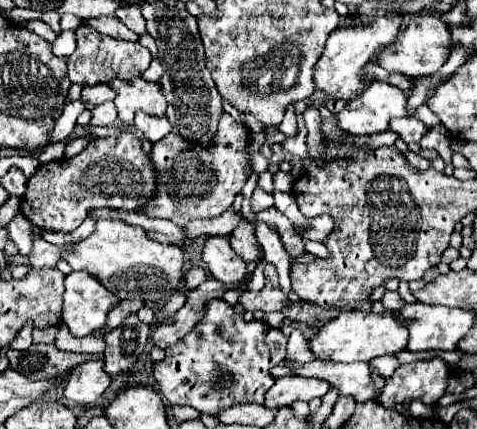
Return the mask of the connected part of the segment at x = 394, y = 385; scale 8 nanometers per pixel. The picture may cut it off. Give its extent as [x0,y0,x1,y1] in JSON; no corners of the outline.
[381,358,447,408]

